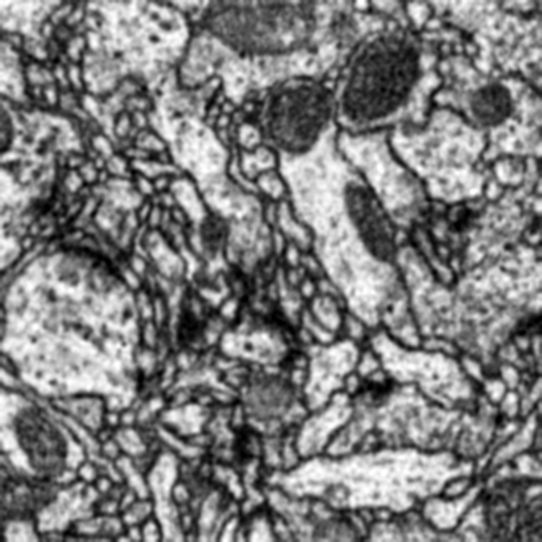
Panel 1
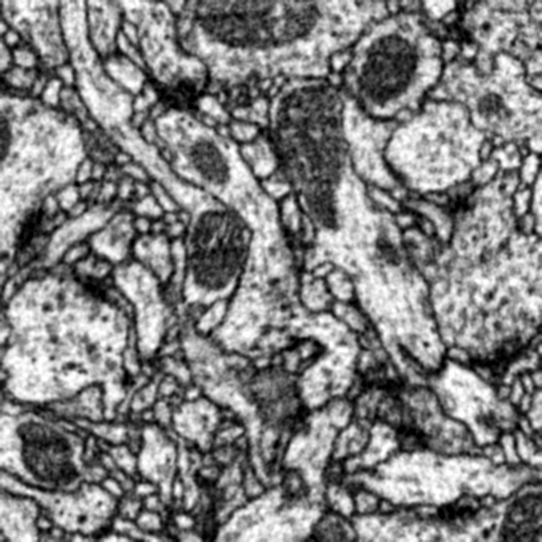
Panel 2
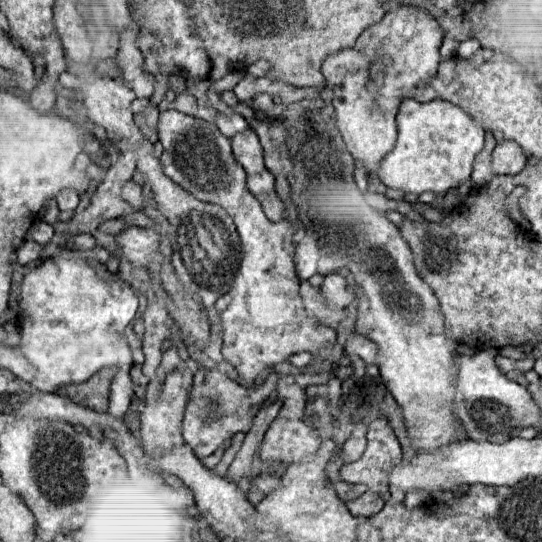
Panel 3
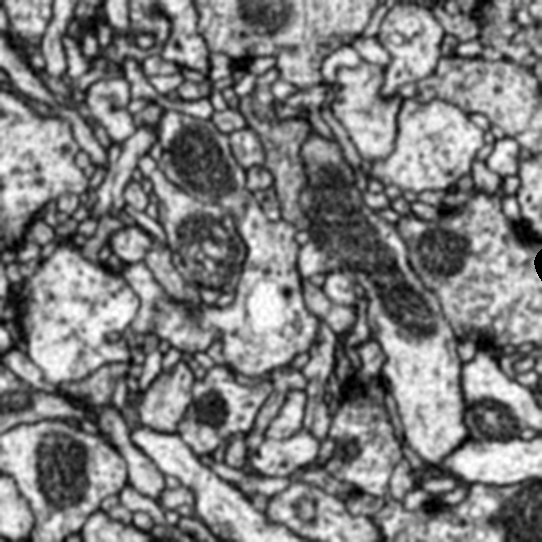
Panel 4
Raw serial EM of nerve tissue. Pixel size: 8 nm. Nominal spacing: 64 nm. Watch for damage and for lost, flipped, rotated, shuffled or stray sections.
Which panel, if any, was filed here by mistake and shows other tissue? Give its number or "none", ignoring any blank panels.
none

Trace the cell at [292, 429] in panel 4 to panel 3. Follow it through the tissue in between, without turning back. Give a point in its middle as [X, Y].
[295, 397]

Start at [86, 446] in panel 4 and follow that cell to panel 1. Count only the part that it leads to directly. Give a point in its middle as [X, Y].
[35, 444]

